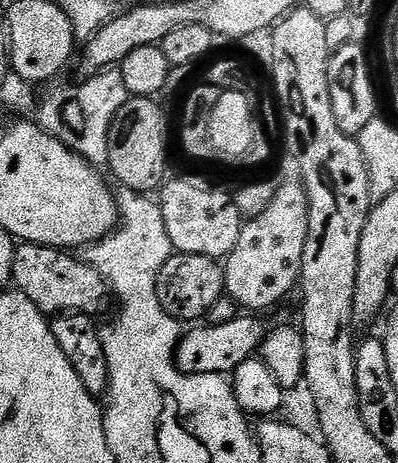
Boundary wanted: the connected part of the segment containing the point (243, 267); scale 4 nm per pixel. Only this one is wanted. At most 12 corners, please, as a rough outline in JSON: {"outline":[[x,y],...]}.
{"outline":[[303,183],[244,220],[225,293],[264,314],[300,283]]}

